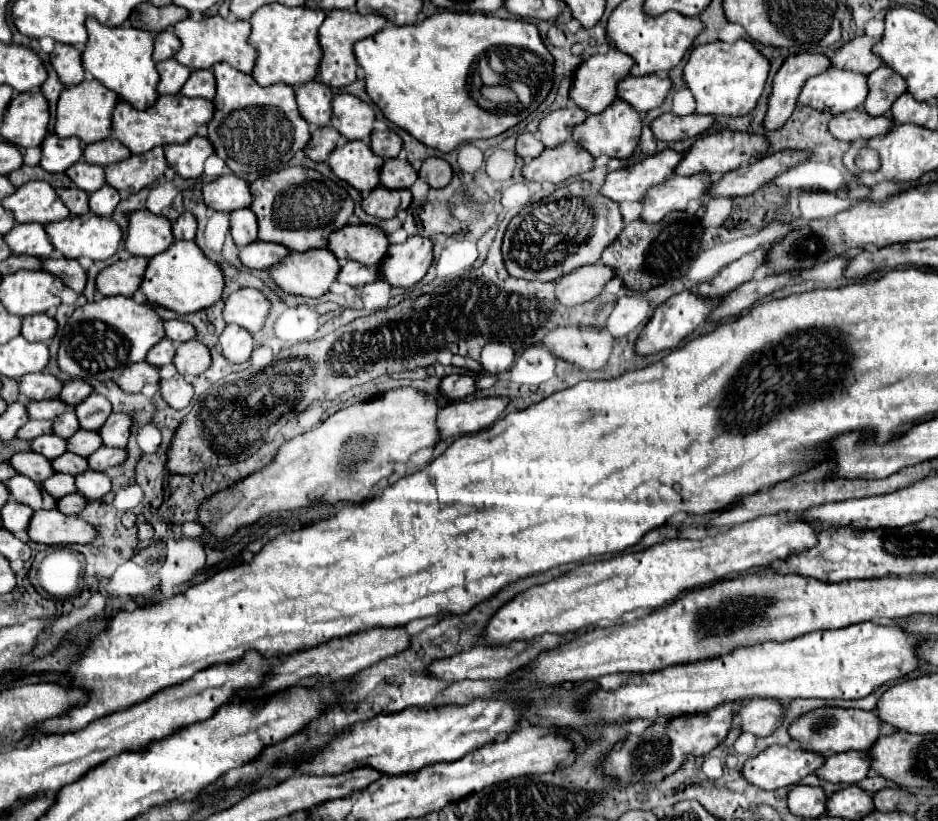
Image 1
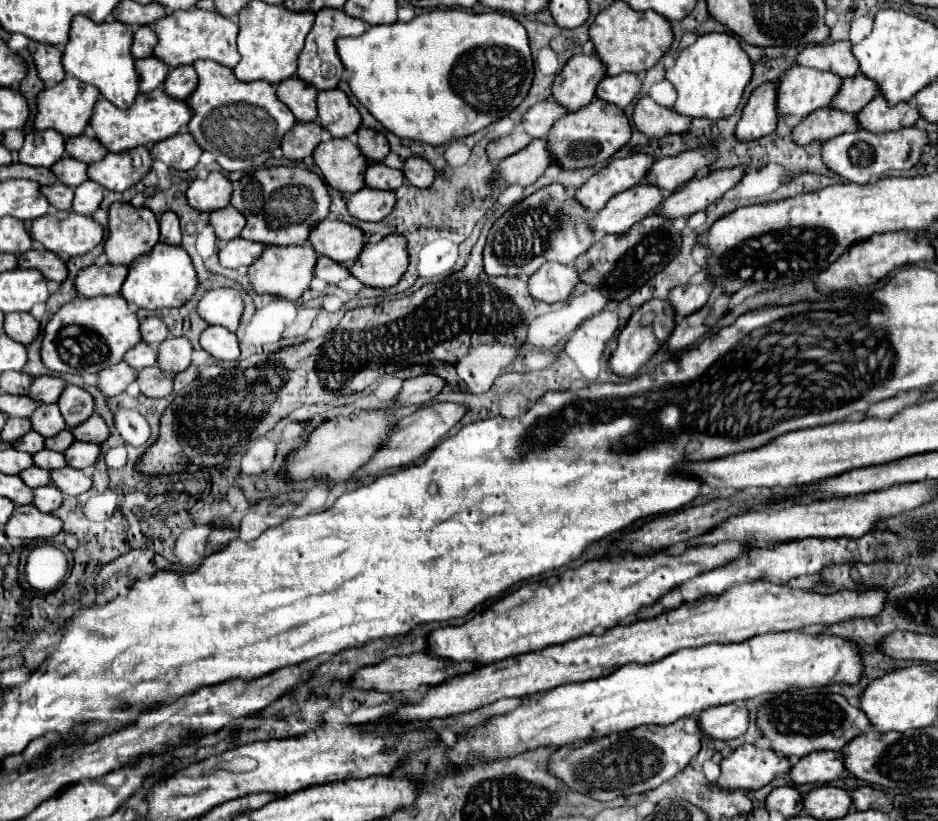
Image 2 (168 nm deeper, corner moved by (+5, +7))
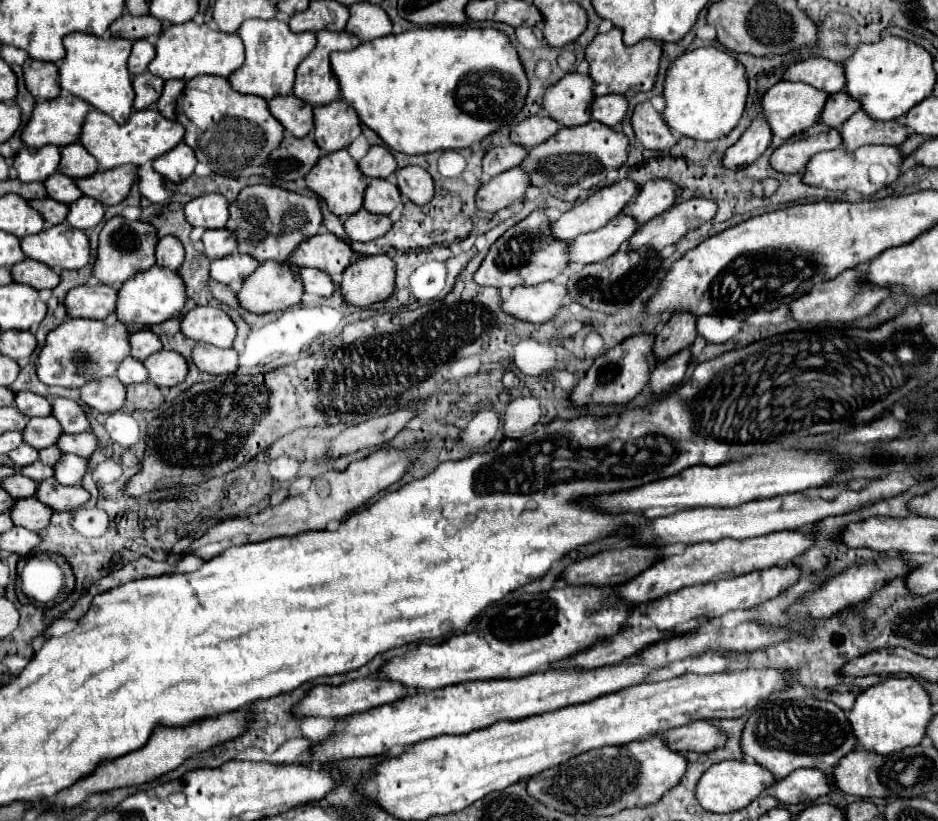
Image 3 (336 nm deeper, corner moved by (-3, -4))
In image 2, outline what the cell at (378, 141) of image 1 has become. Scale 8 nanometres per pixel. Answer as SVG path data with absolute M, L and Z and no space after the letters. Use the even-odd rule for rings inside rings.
M360 127L358 129L358 147L370 161L384 161L390 151L390 143L382 131Z

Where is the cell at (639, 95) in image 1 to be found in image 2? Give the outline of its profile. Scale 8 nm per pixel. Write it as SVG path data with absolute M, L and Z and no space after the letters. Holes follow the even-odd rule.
M622 73L616 77L604 77L596 89L596 97L626 109L642 89L642 81L636 73Z

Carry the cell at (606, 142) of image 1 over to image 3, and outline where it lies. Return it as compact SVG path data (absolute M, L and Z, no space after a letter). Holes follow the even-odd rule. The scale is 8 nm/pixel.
M590 120L576 128L560 128L546 142L532 148L520 168L526 170L532 186L546 188L548 194L558 200L576 202L584 190L598 186L606 178L608 170L618 170L626 162L626 156L628 138L622 132L614 132L612 128Z

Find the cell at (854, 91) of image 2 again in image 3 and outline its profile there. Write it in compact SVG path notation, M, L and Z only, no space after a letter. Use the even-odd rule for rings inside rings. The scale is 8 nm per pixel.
M836 92L832 96L828 96L830 100L826 100L818 122L830 126L830 128L840 128L854 112L860 110L860 106L856 106L856 102L852 102L852 98L848 98L846 92Z

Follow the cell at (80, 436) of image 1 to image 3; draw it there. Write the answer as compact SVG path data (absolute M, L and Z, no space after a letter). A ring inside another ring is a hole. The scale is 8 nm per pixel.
M50 446L50 448L44 448L38 452L38 460L46 466L54 466L56 458L60 458L60 450L56 450L56 446Z

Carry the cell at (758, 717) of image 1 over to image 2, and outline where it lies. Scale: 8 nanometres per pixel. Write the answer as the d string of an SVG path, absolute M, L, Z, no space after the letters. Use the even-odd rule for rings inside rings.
M728 703L724 707L710 707L698 717L700 729L714 739L734 739L748 731L748 707L744 703Z

